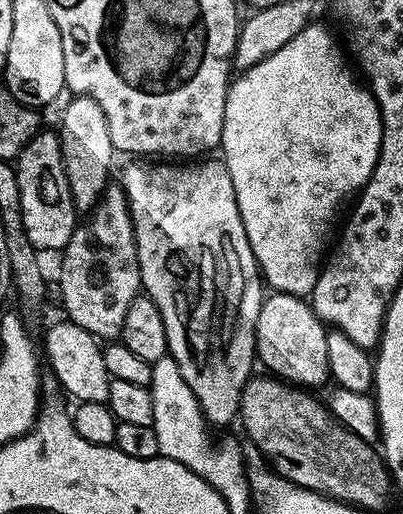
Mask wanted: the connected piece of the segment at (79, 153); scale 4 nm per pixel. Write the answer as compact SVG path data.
M76 95L71 100L60 117L58 136L72 202L76 204L77 214L87 215L95 209L110 184L108 168L112 165L114 150L110 143L110 127L106 127L106 115L102 115L102 107L98 107L98 103L89 97Z

